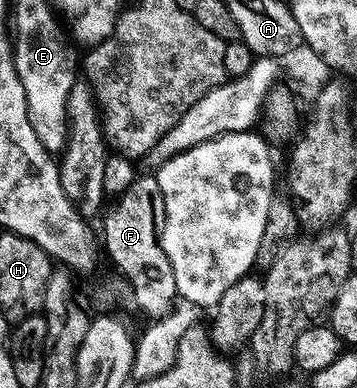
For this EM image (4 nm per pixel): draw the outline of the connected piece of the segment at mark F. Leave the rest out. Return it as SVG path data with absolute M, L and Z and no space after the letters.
M135 177L127 190L117 195L115 202L118 203L110 211L105 211L106 219L102 222L105 253L107 250L111 260L118 265L115 266L117 273L128 280L134 293L134 306L142 309L150 320L164 317L178 298L176 276L172 276L172 264L168 264L168 256L162 251L160 226L156 221L156 203L161 196L157 177Z

